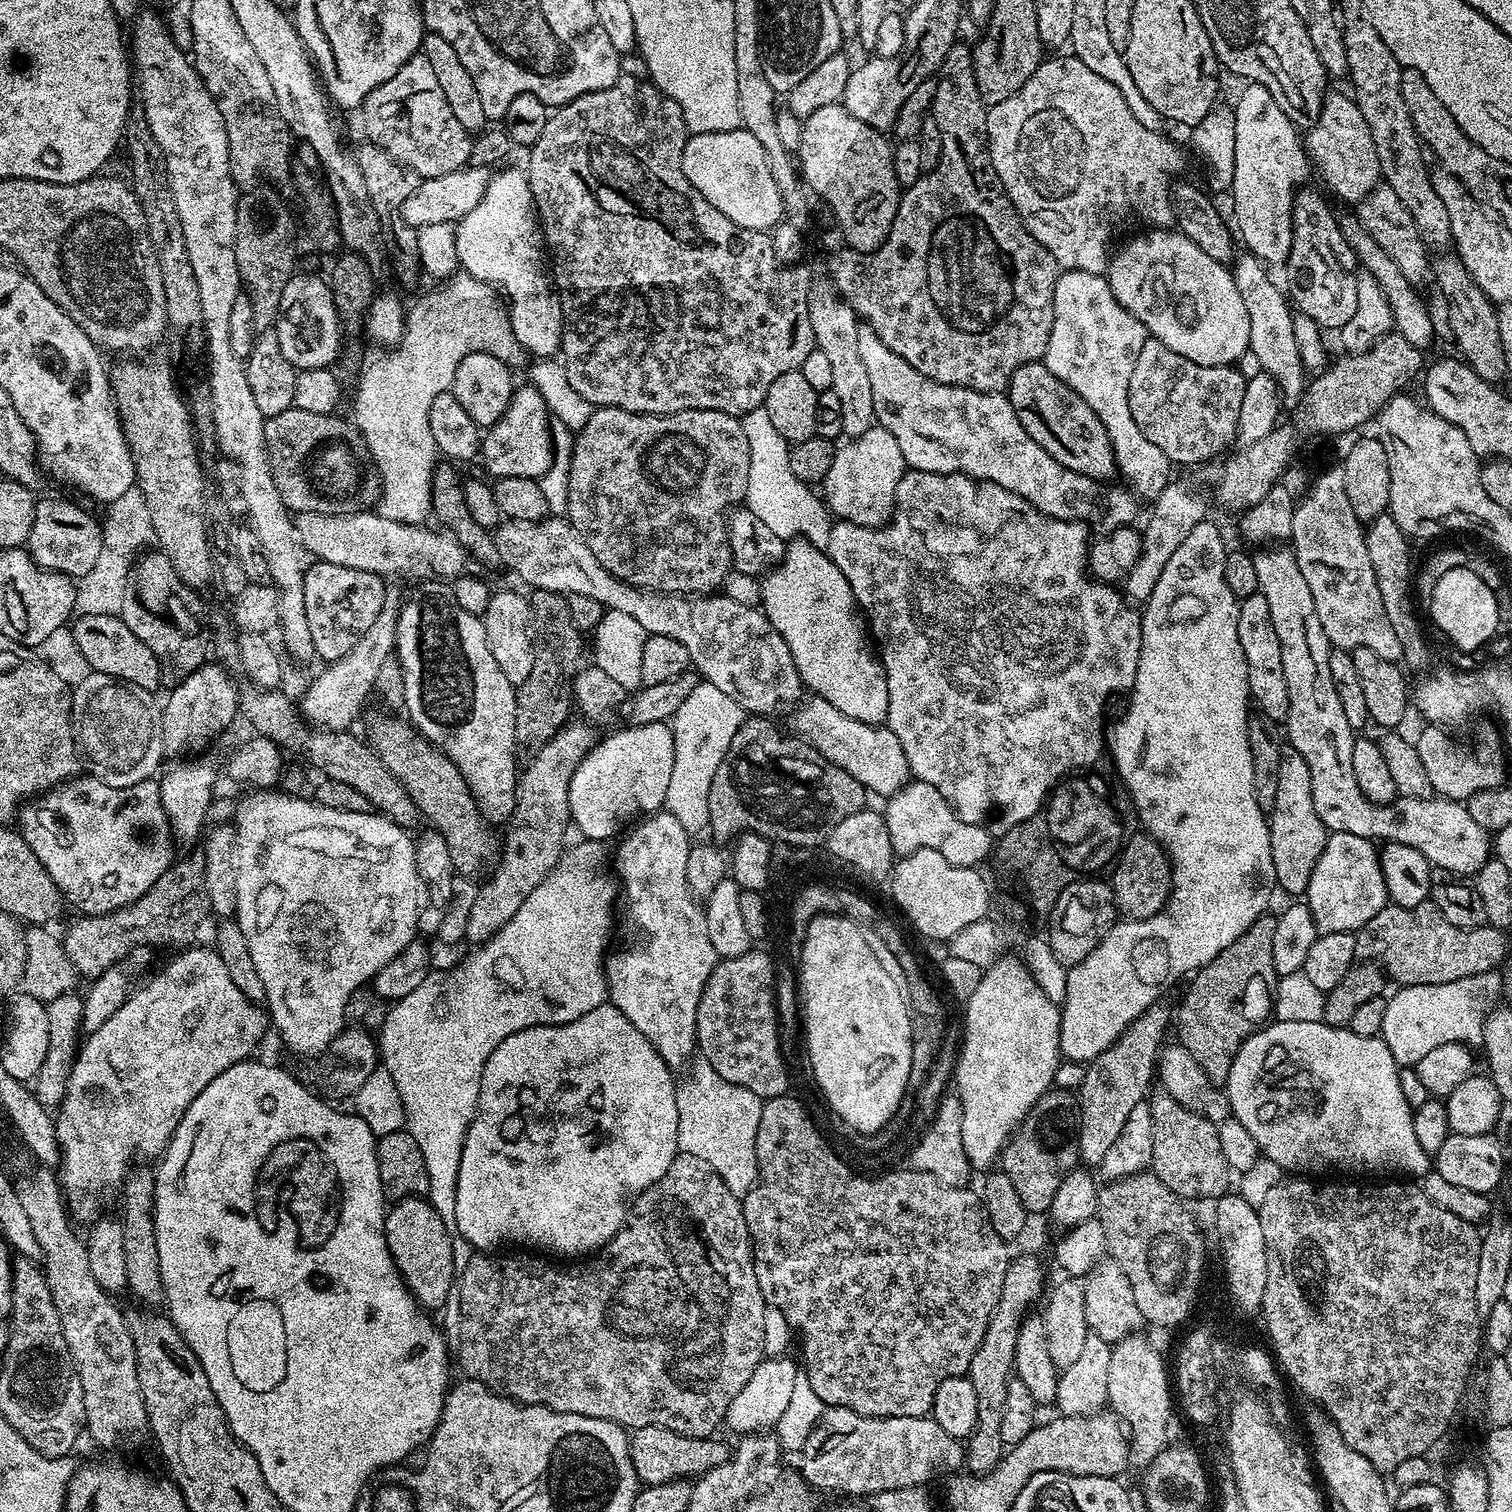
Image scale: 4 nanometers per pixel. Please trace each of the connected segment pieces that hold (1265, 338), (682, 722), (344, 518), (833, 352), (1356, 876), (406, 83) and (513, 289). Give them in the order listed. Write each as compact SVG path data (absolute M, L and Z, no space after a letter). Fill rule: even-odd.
M1247 250L1241 251L1241 253L1241 256L1239 253L1235 257L1230 271L1238 294L1242 298L1242 306L1246 306L1247 347L1254 351L1261 362L1263 371L1274 378L1274 382L1280 388L1281 397L1285 401L1299 401L1306 389L1306 369L1300 357L1298 342L1294 342L1294 324L1292 322L1294 312L1290 307L1289 297L1285 293L1283 296L1279 286L1268 277L1267 270L1269 269L1262 260Z
M707 682L697 683L696 688L682 702L676 715L670 721L674 734L674 774L670 774L670 790L666 790L664 808L674 818L682 818L682 802L686 814L692 814L692 804L708 804L708 787L706 774L715 774L722 758L730 750L730 742L734 742L734 734L738 734L744 725L746 713L734 698L722 694L718 686Z
M372 510L354 514L297 512L294 521L304 549L316 560L325 560L334 566L350 566L385 578L391 578L395 572L447 578L463 576L466 572L462 545L443 531L431 532L428 526L390 522Z
M817 283L808 298L808 317L814 330L816 347L826 354L830 361L830 371L834 382L830 391L838 394L842 406L842 433L845 437L855 438L866 434L874 427L874 393L870 390L870 377L866 375L866 365L858 354L858 317L850 305L841 300L831 283Z
M1331 833L1322 850L1322 858L1318 858L1318 866L1314 866L1314 874L1310 874L1306 903L1320 934L1359 932L1366 922L1370 922L1370 918L1374 918L1374 914L1378 914L1378 910L1382 910L1389 903L1386 882L1382 878L1380 869L1380 854L1377 845L1366 838L1358 838L1358 834Z
M422 54L411 56L407 62L400 67L398 74L382 86L370 90L370 94L364 99L362 113L364 112L364 132L367 143L378 146L394 158L402 166L406 166L418 174L421 178L429 180L430 178L442 178L442 174L450 174L458 169L465 167L470 158L473 137L454 118L450 106L446 102L446 94L442 94L438 86L438 77L434 74L434 66Z
M508 168L505 172L496 172L486 186L482 202L470 210L455 225L457 240L457 258L459 267L489 284L506 301L508 317L514 330L514 338L524 347L525 353L532 352L536 358L552 358L559 353L560 335L564 333L564 319L560 309L560 297L556 294L554 281L546 267L546 245L540 227L540 217L536 214L536 203L528 185L525 169Z

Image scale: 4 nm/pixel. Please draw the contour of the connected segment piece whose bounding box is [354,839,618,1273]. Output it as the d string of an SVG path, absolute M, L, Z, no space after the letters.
M581 839L579 843L573 848L571 845L560 857L560 862L555 870L538 886L534 886L534 890L530 890L530 898L526 898L526 902L522 902L518 914L514 914L514 918L510 918L510 922L506 922L506 926L502 926L502 930L495 932L483 944L473 947L472 953L457 968L452 968L449 972L439 972L439 970L429 972L426 982L421 982L411 994L406 994L406 998L395 1001L389 1007L392 1009L384 1016L384 1025L380 1028L380 1036L378 1032L378 1056L382 1061L382 1066L375 1068L370 1074L370 1078L366 1078L366 1082L362 1082L362 1086L354 1094L355 1115L360 1116L362 1122L366 1122L366 1126L370 1126L370 1130L376 1137L394 1134L401 1131L406 1125L406 1131L414 1138L414 1142L418 1142L418 1150L422 1150L422 1158L426 1162L426 1174L428 1175L426 1199L432 1203L434 1210L438 1210L438 1214L450 1234L450 1246L456 1253L457 1273L466 1270L466 1262L474 1254L472 1245L466 1242L466 1238L462 1238L462 1234L458 1230L458 1218L454 1218L454 1198L458 1190L458 1166L462 1162L462 1146L466 1142L468 1127L476 1116L476 1107L480 1096L480 1068L478 1066L483 1065L498 1046L498 1042L510 1038L510 1034L518 1034L518 1030L543 1024L574 1022L578 1018L582 1018L582 1014L590 1014L590 1010L594 1010L598 1005L608 1000L608 983L604 977L604 961L606 953L609 951L608 939L612 936L612 911L616 908L616 900L618 904L618 884L611 875L609 875L610 877L600 876L604 863L607 860L609 863L610 860L609 845L602 840Z

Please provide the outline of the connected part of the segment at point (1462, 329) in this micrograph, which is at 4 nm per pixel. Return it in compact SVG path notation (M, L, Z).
M1442 252L1435 255L1430 262L1430 274L1433 281L1436 280L1435 285L1437 289L1444 292L1451 302L1449 306L1450 326L1454 336L1455 347L1458 346L1462 352L1460 354L1464 362L1469 364L1474 372L1484 381L1495 384L1501 383L1500 380L1509 373L1509 369L1506 366L1506 354L1502 347L1499 311L1495 303L1490 301L1489 297L1481 291L1472 278L1470 271L1465 268L1463 262L1453 253Z

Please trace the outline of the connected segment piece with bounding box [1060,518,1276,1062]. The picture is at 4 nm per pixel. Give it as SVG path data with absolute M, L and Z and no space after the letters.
M1206 518L1186 534L1182 546L1174 550L1170 562L1166 562L1166 570L1162 570L1162 578L1158 578L1158 586L1150 594L1150 598L1142 608L1142 650L1138 658L1138 670L1130 689L1128 709L1121 720L1115 721L1110 736L1116 739L1116 772L1119 783L1128 794L1135 815L1144 823L1143 831L1157 841L1167 852L1172 865L1172 893L1168 903L1160 912L1145 920L1135 922L1117 922L1102 938L1102 942L1082 962L1068 968L1066 978L1066 998L1060 1008L1060 1054L1065 1061L1090 1062L1098 1058L1112 1043L1119 1038L1128 1026L1141 1014L1157 1003L1160 996L1175 980L1184 975L1195 974L1207 966L1211 960L1218 958L1230 942L1242 938L1246 930L1259 916L1268 912L1267 902L1270 892L1276 886L1274 874L1274 858L1270 854L1270 834L1268 833L1269 817L1265 809L1258 806L1258 798L1254 794L1254 761L1250 759L1250 742L1248 741L1248 717L1250 715L1250 697L1248 694L1248 675L1246 674L1246 658L1242 654L1242 642L1238 642L1238 610L1237 600L1230 586L1226 586L1224 573L1224 536L1211 519Z

